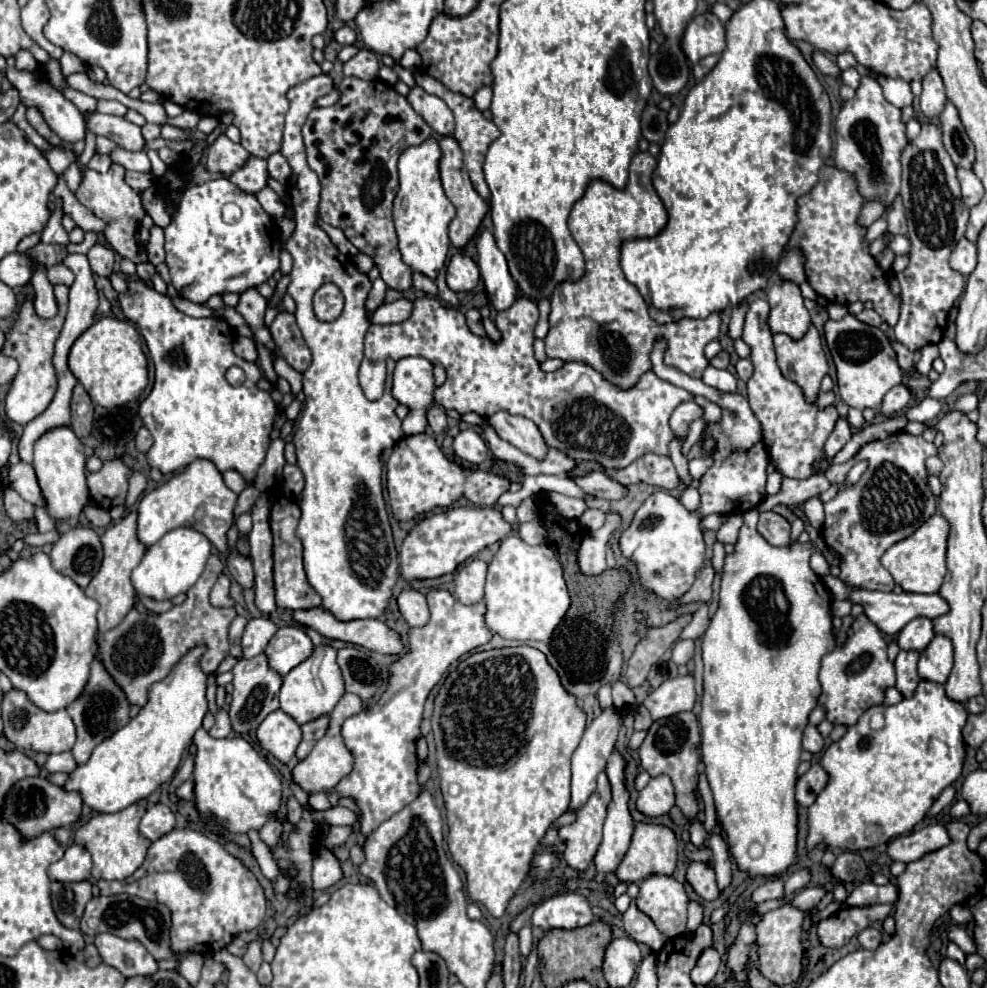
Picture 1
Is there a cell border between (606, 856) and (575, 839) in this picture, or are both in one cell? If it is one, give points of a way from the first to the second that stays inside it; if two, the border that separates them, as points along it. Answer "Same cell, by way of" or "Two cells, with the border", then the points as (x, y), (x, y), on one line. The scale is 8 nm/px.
Two cells, with the border (593, 862), (599, 845), (602, 843), (607, 809), (612, 801), (611, 784), (605, 771)

